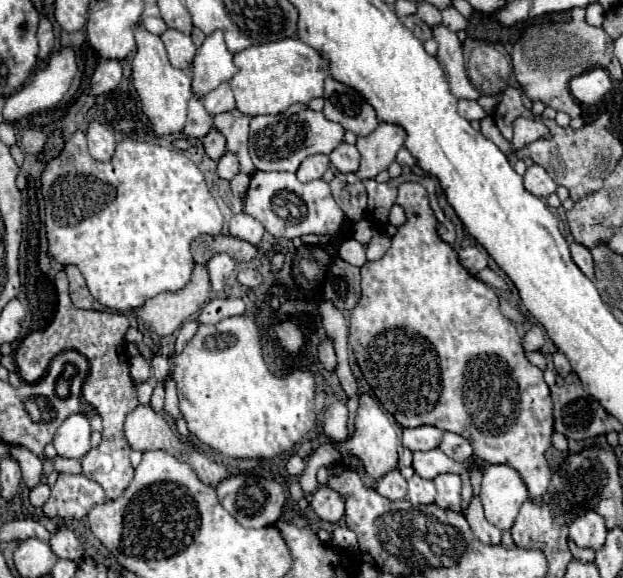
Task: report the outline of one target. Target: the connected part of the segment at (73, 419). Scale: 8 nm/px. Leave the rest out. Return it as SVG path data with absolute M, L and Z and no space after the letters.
M75 413L75 415L69 415L63 421L63 425L55 431L53 445L59 457L81 459L91 449L89 437L91 437L91 429L89 429L87 417L83 413Z

